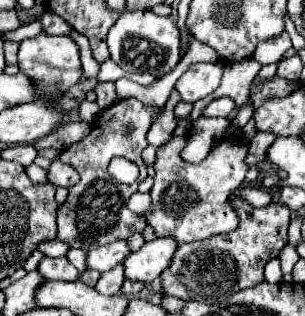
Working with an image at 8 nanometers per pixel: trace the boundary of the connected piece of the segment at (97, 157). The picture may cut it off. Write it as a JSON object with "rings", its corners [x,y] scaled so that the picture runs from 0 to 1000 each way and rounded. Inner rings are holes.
{"rings":[[[423,307],[397,313],[384,332],[338,345],[331,370],[305,389],[305,415],[259,453],[233,459],[200,484],[207,516],[233,516],[246,541],[259,541],[266,573],[226,598],[220,636],[187,668],[187,756],[226,769],[233,782],[292,794],[305,782],[357,775],[384,756],[416,756],[436,737],[462,737],[475,725],[469,699],[456,699],[456,680],[430,674],[416,655],[423,623],[449,604],[456,566],[482,560],[482,522],[462,497],[462,478],[489,459],[475,440],[482,408],[502,389],[502,370],[515,358],[515,339],[469,332],[456,313]],[[416,402],[436,402],[430,427],[416,427]],[[370,497],[416,497],[436,503],[436,516],[456,528],[456,566],[436,585],[403,585],[364,566],[351,547],[351,522]]]}

